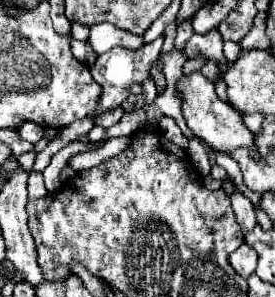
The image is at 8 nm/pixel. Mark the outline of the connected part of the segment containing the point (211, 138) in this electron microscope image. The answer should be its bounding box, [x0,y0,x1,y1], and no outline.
[175,70,253,152]

